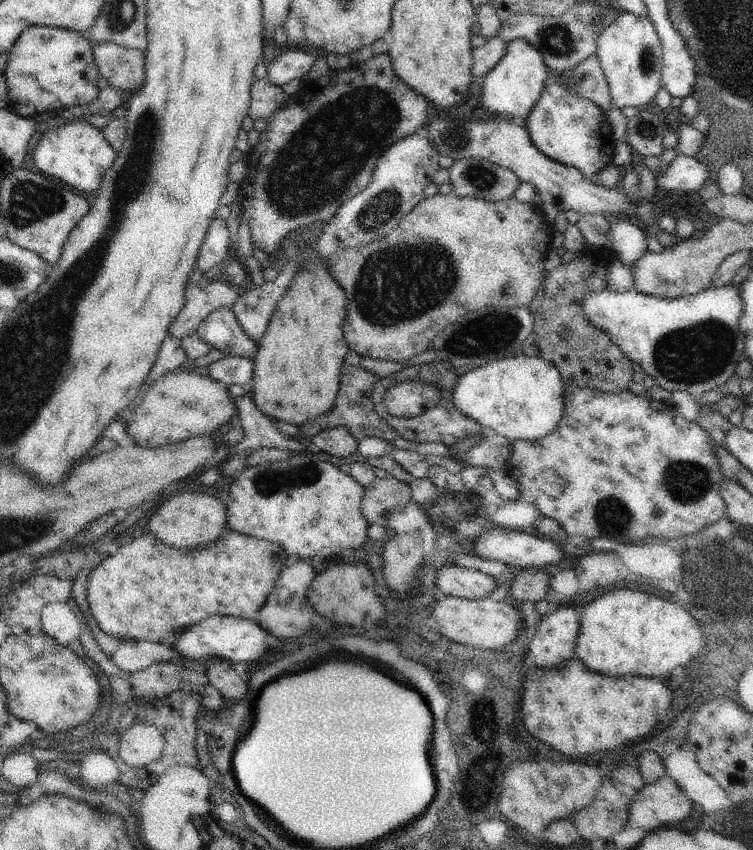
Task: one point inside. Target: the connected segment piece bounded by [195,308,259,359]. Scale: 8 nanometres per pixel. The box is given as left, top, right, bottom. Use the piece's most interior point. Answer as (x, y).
(221, 330)

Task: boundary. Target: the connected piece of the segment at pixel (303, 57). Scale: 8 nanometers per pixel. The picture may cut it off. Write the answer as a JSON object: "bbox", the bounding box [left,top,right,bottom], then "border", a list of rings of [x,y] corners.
{"bbox":[266,51,318,87],"border":[[[302,51],[284,52],[284,54],[276,56],[274,62],[268,64],[266,79],[280,87],[291,80],[304,79],[317,60],[318,58],[314,54],[306,54]]]}

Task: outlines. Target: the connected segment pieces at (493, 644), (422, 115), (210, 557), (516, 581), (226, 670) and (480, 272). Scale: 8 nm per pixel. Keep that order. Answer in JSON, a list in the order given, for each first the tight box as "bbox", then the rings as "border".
[{"bbox":[431,596,525,650],"border":[[[442,596],[434,604],[431,613],[440,626],[440,632],[448,640],[474,649],[497,650],[516,640],[518,632],[525,626],[520,610],[512,604],[506,604],[504,601],[496,602],[490,597],[482,600],[466,600]]]},{"bbox":[236,53,427,256],"border":[[[388,53],[378,54],[364,64],[342,71],[330,69],[326,76],[310,81],[267,121],[258,144],[243,157],[248,174],[239,184],[236,199],[242,212],[241,222],[248,224],[253,249],[260,256],[276,251],[281,240],[292,231],[315,222],[330,222],[348,200],[364,192],[378,160],[388,148],[423,129],[427,122],[427,100],[396,76]]]},{"bbox":[88,529,291,646],"border":[[[227,529],[225,534],[218,538],[212,544],[208,544],[206,548],[194,548],[194,550],[176,550],[164,542],[160,542],[154,534],[148,534],[146,536],[126,544],[126,546],[119,546],[116,549],[116,553],[109,554],[108,557],[100,561],[95,570],[92,570],[88,577],[88,605],[90,606],[94,619],[98,622],[98,627],[109,636],[117,637],[120,640],[142,640],[154,643],[162,643],[172,646],[172,640],[188,626],[212,616],[212,614],[224,614],[224,616],[236,616],[237,618],[250,619],[256,616],[256,614],[266,605],[268,596],[272,592],[276,580],[280,577],[282,570],[285,570],[286,566],[291,562],[291,557],[286,555],[286,552],[281,547],[281,544],[275,544],[265,539],[258,539],[257,537],[250,537],[246,534]]]},{"bbox":[506,568,552,603],"border":[[[528,568],[506,582],[509,595],[518,602],[538,603],[545,600],[552,576],[545,569]]]},{"bbox":[205,658,246,700],"border":[[[222,658],[208,660],[205,675],[208,677],[209,684],[216,688],[224,698],[240,700],[246,694],[246,682],[238,676],[231,665],[230,660]]]},{"bbox":[328,193,555,364],"border":[[[450,193],[443,196],[436,194],[432,198],[425,198],[410,214],[406,214],[400,224],[382,240],[376,240],[374,243],[366,244],[361,248],[348,248],[342,252],[332,254],[328,258],[328,272],[330,276],[336,280],[336,284],[340,284],[340,288],[344,288],[346,296],[348,296],[348,318],[344,324],[344,334],[348,340],[348,348],[355,351],[360,357],[369,357],[383,361],[392,361],[399,364],[408,362],[409,360],[424,357],[426,350],[432,344],[434,338],[438,338],[438,334],[442,330],[446,330],[446,326],[454,324],[454,320],[458,320],[460,316],[476,311],[483,307],[505,306],[509,308],[523,308],[532,306],[532,300],[539,300],[540,286],[544,282],[545,270],[544,261],[548,252],[555,250],[551,246],[553,230],[552,225],[544,220],[544,214],[538,207],[534,207],[530,203],[518,202],[518,200],[509,199],[501,202],[486,202],[476,198],[458,198],[456,194]]]}]

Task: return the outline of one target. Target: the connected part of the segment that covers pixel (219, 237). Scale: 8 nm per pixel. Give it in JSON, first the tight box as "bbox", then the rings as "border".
{"bbox":[198,218,231,272],"border":[[[216,218],[208,230],[208,236],[200,248],[198,266],[208,272],[212,267],[231,259],[230,230],[225,220]]]}

